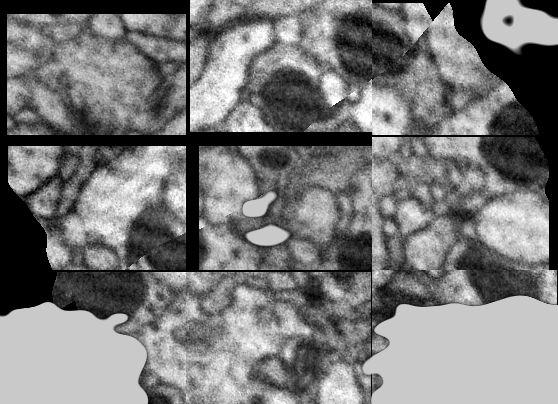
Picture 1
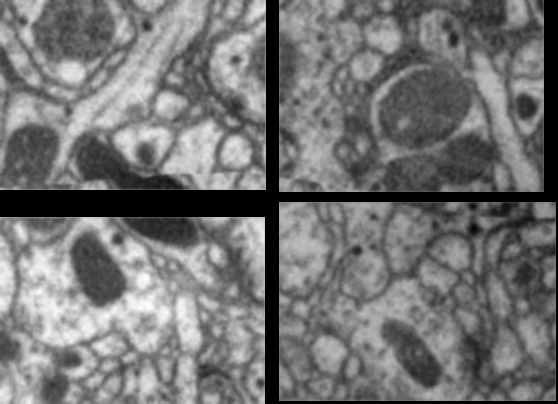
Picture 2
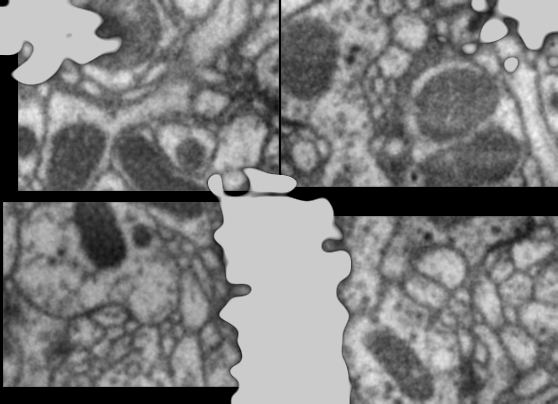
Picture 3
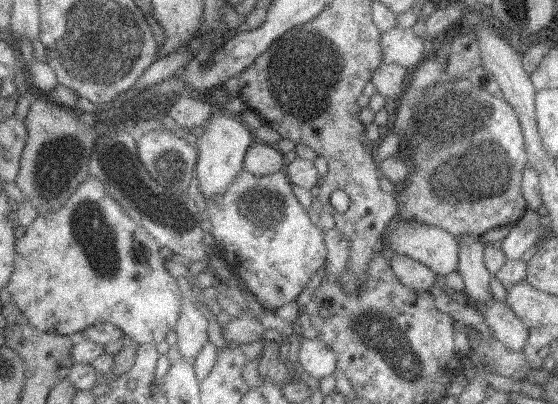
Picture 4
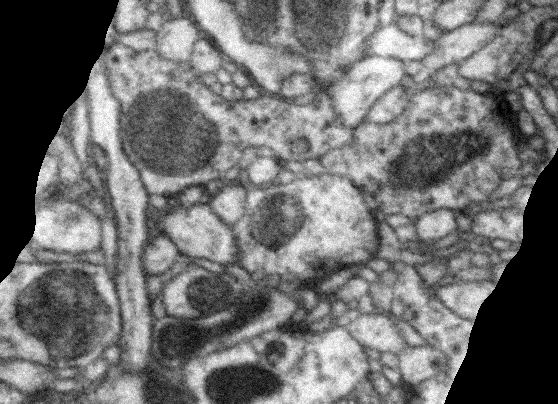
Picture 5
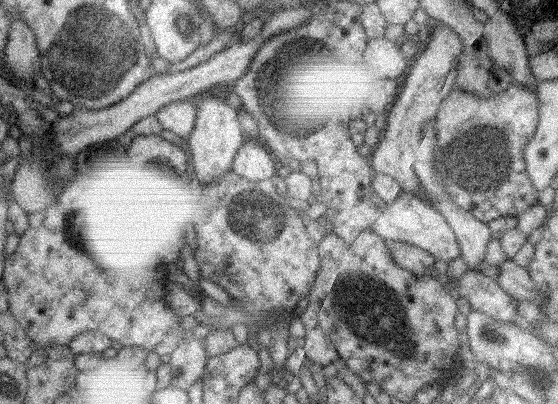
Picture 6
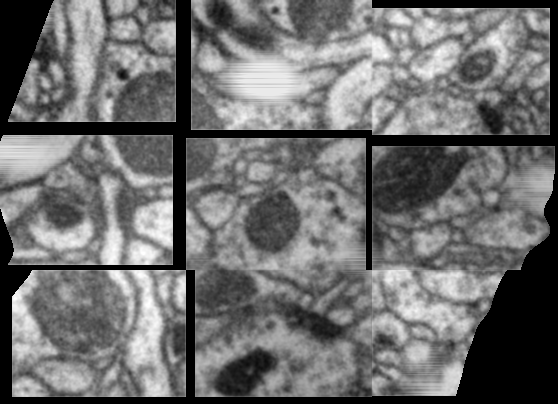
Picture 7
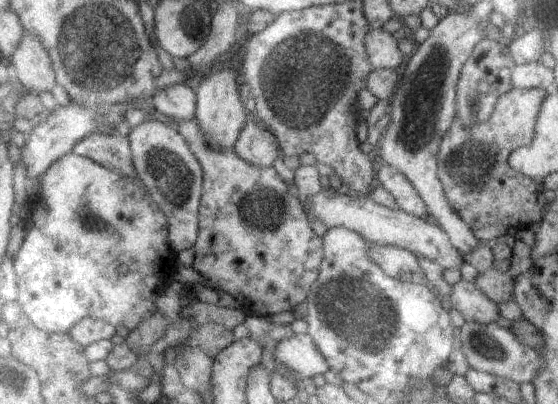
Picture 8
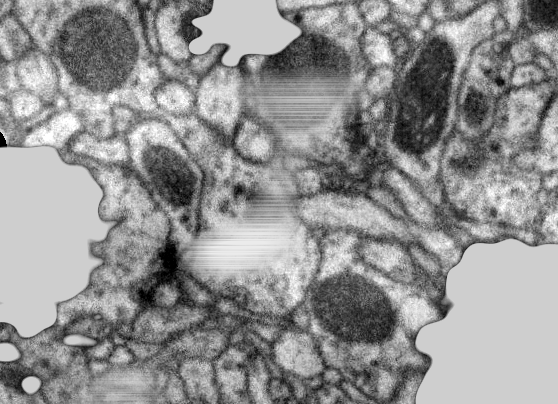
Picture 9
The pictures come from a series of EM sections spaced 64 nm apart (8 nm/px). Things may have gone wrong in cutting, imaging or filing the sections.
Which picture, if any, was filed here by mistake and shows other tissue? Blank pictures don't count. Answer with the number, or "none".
1

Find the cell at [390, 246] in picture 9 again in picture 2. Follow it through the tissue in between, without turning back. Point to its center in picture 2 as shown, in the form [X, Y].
[433, 276]

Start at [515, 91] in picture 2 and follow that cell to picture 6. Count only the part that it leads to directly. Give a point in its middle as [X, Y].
[557, 136]

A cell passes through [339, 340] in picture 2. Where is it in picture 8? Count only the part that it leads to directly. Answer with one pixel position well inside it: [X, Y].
[301, 355]

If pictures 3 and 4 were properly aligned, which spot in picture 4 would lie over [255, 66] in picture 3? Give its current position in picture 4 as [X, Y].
[238, 78]

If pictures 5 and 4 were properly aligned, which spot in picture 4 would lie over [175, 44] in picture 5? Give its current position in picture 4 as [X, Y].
[389, 48]

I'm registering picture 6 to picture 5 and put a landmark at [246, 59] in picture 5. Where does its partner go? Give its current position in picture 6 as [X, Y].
[395, 130]

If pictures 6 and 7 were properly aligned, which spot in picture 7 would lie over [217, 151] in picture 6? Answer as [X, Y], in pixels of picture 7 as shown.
[196, 236]

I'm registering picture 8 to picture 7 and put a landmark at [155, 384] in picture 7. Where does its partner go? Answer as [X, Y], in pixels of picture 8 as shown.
[54, 141]

